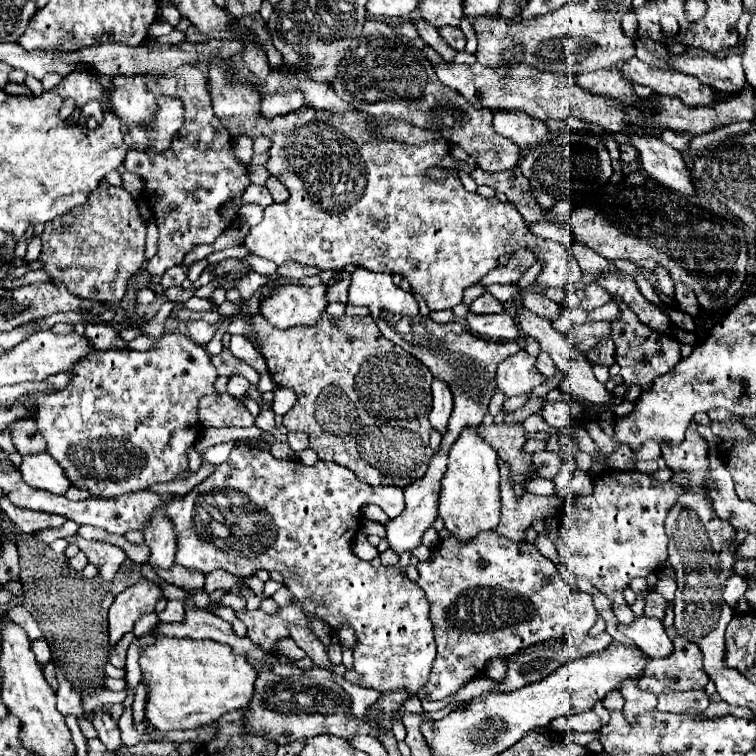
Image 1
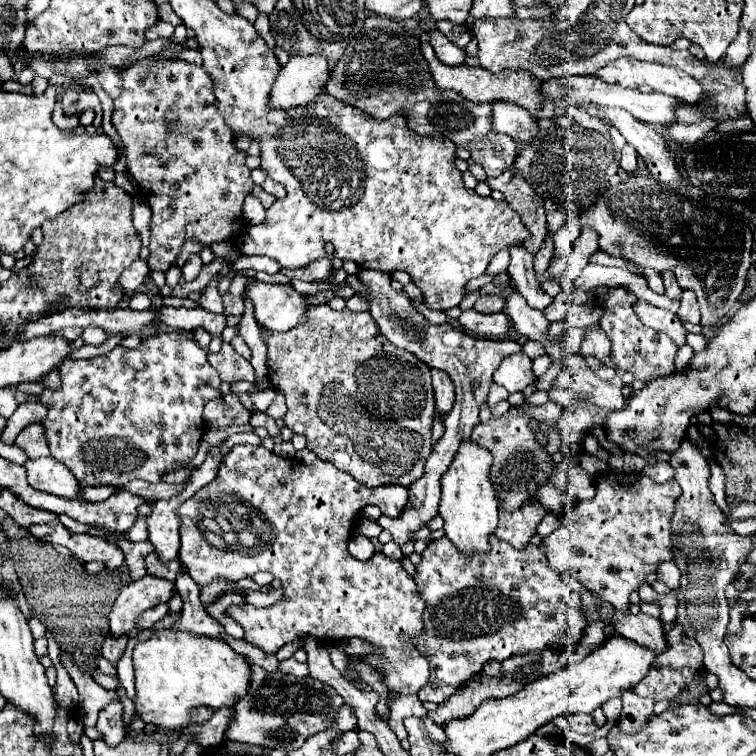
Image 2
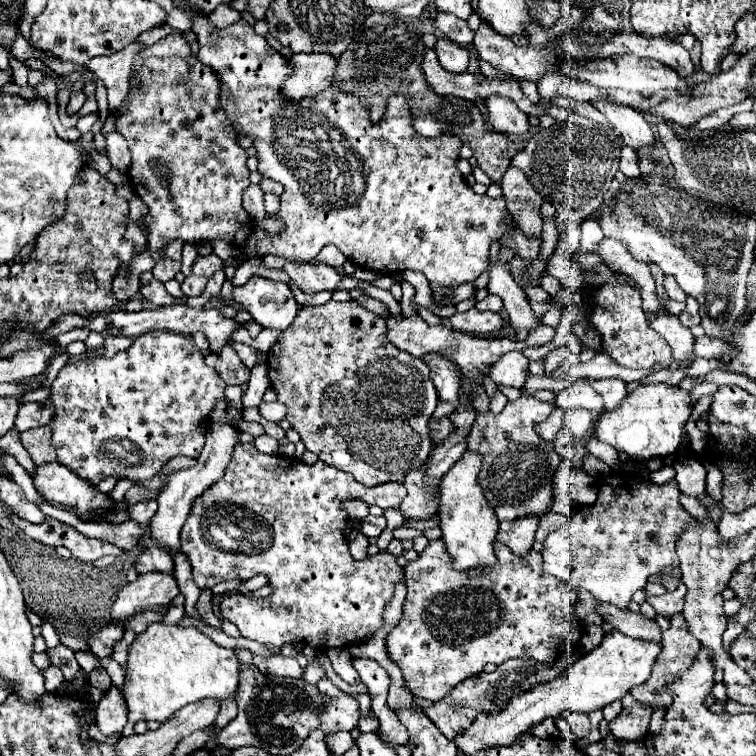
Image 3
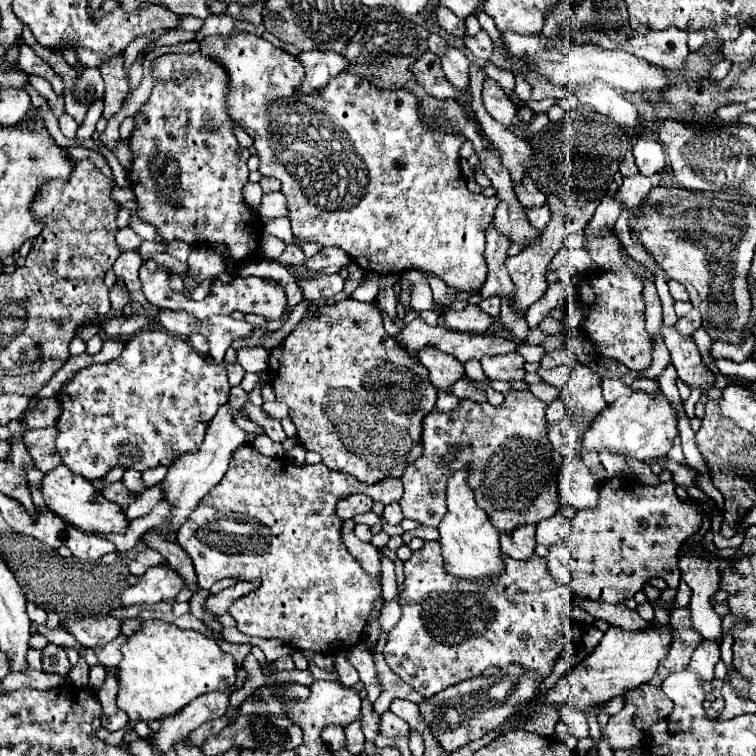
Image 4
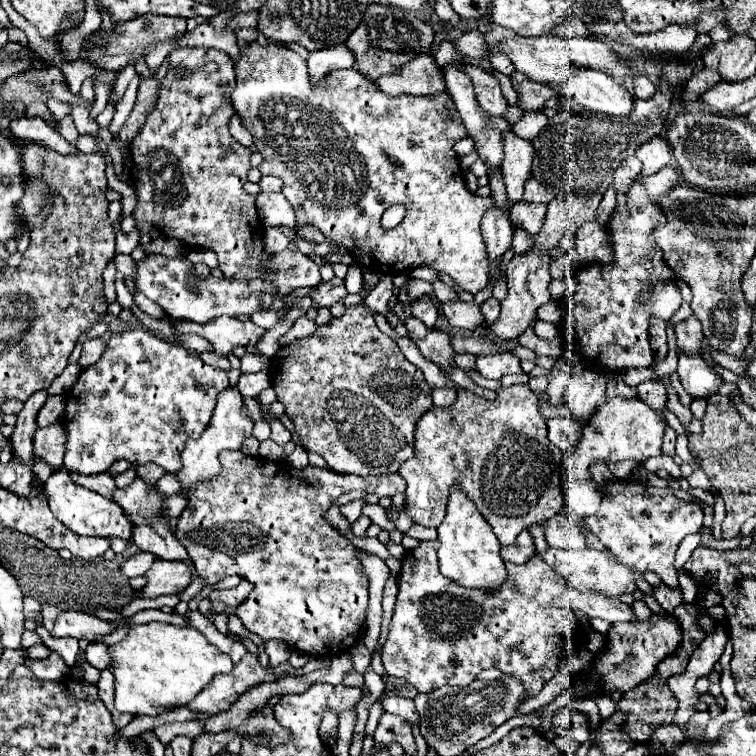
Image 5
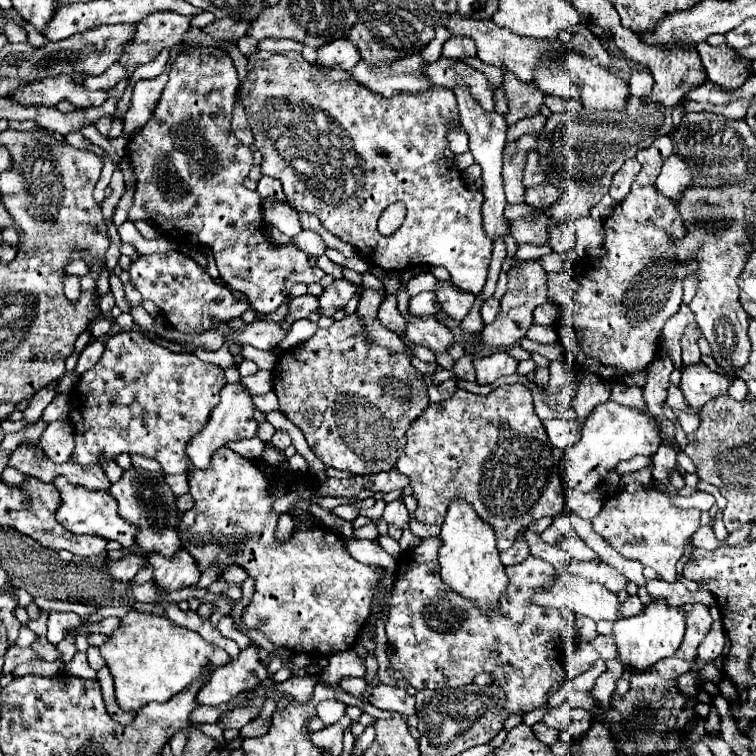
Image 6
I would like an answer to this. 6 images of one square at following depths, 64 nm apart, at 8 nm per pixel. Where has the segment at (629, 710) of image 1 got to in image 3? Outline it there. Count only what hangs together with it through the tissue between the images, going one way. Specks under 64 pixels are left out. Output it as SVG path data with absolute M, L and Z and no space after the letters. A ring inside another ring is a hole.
M632 694L622 698L622 712L610 722L610 734L618 740L638 740L648 732L652 708L648 704L640 704Z

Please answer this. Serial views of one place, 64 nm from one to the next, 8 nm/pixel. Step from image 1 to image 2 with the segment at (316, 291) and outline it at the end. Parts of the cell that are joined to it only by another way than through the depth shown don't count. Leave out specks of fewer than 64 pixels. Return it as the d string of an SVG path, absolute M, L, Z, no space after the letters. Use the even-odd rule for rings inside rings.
M256 280L248 288L248 296L254 302L254 316L258 324L268 330L284 332L308 320L306 296L290 284L264 284Z

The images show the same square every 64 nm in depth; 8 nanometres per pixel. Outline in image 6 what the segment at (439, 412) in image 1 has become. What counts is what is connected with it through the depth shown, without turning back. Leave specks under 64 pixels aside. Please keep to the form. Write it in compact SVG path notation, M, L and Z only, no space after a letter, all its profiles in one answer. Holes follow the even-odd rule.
M410 316L406 338L412 344L430 348L434 354L448 352L448 348L456 342L452 332L444 324L440 324L436 318L414 318L414 316Z

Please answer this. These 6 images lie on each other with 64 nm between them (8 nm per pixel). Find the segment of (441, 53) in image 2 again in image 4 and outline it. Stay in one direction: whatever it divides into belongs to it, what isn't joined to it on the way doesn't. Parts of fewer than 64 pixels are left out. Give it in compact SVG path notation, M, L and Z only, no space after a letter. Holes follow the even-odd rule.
M448 46L446 48L446 54L442 56L442 70L446 74L446 78L456 84L458 88L466 88L468 86L468 66L470 62L466 60L466 56L454 48L454 46Z

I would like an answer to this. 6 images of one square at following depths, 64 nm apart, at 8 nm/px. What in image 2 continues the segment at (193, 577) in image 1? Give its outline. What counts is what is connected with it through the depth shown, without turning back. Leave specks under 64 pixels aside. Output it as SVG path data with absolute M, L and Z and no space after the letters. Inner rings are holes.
M154 552L148 554L146 566L148 566L148 574L164 578L164 580L170 580L170 582L176 582L176 578L182 574L182 566L180 566L178 560L172 560L168 564L160 564L160 560L156 560Z

